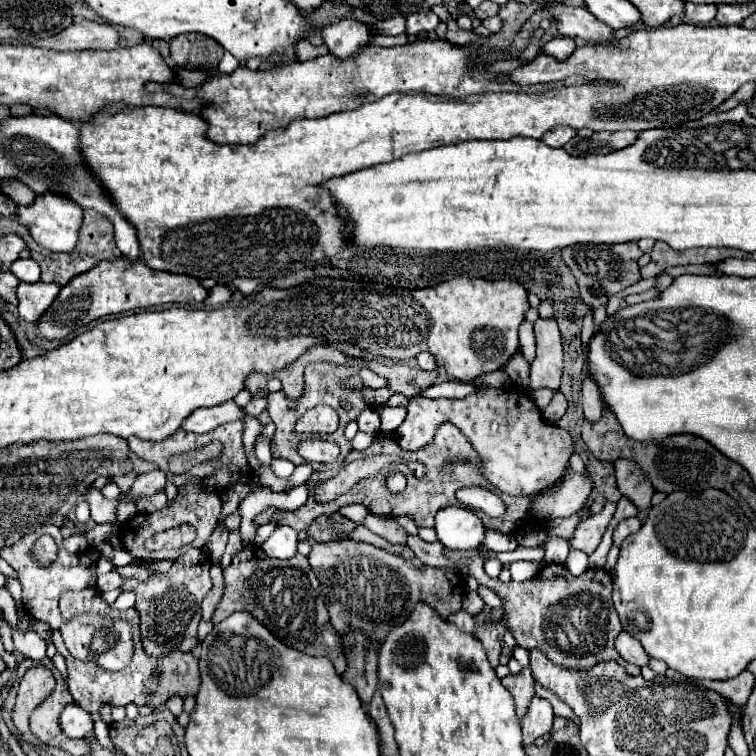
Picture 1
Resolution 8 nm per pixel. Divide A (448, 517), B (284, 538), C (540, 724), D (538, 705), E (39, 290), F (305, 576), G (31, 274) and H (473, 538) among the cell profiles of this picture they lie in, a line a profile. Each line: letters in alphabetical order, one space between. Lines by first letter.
A H
B
C D
E
F
G

